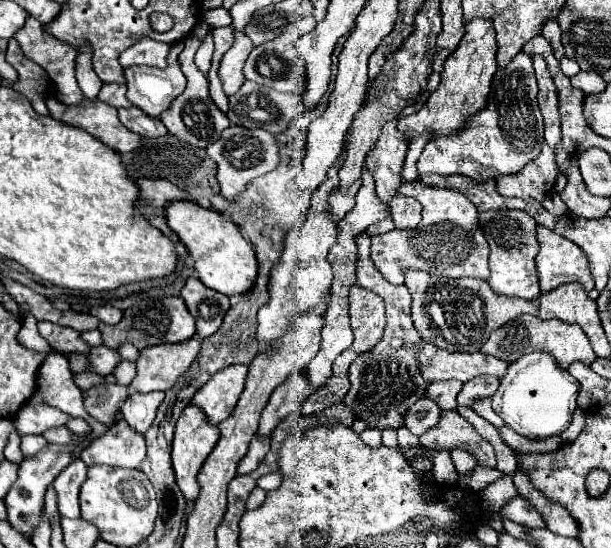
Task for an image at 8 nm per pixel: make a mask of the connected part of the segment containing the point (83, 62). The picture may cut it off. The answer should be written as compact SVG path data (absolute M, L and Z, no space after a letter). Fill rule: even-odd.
M87 46L77 56L77 82L79 82L85 98L89 98L89 100L95 100L99 88L103 86L103 82L91 68L91 50Z

